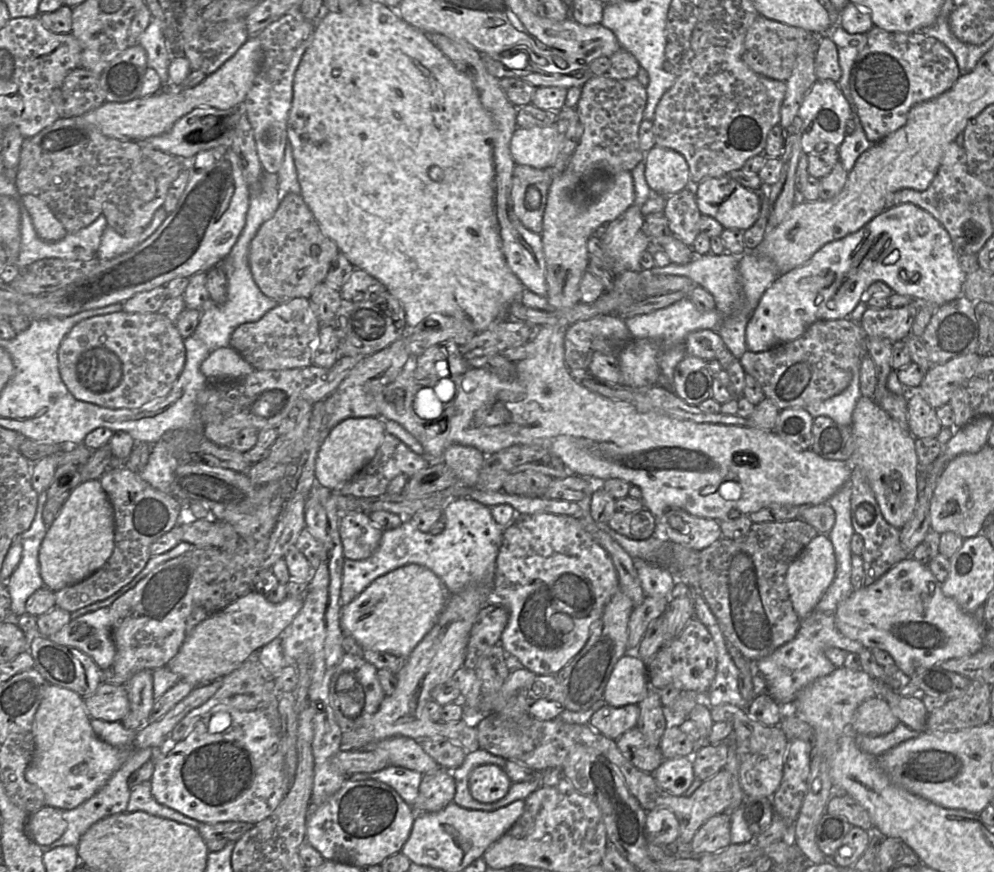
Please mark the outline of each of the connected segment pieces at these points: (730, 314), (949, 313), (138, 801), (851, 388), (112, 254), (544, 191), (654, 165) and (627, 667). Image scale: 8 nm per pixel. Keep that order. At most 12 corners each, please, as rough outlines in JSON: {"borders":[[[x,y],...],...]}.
{"borders":[[[709,252],[649,270],[688,277],[724,316],[717,333],[736,359],[753,312],[743,302],[742,255]],[[975,303],[937,308],[921,336],[932,365],[977,351]],[[150,782],[130,789],[127,812],[143,811],[198,829],[202,822],[158,803]],[[860,365],[845,390],[804,409],[814,419],[827,416],[852,423],[861,396]],[[157,209],[141,233],[122,237],[108,225],[97,257],[110,260],[148,239],[168,215]],[[515,164],[512,210],[540,234],[552,175]],[[656,145],[645,178],[665,197],[690,186],[685,158]],[[628,652],[615,665],[607,705],[639,704],[650,688],[645,662]]]}

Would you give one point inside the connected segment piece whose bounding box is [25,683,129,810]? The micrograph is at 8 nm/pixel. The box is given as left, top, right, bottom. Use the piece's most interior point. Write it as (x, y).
(70, 762)

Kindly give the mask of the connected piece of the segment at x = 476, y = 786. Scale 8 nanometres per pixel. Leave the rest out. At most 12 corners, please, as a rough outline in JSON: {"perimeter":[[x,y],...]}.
{"perimeter":[[494,764],[477,766],[469,776],[472,797],[494,803],[512,782]]}

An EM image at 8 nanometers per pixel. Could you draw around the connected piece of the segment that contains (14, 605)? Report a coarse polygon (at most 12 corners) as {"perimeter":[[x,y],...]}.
{"perimeter":[[38,495],[34,520],[22,536],[19,564],[5,587],[15,616],[28,598],[44,586],[39,549],[46,535]]}

